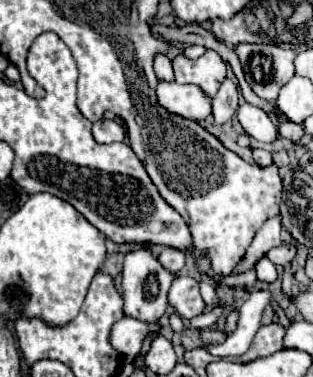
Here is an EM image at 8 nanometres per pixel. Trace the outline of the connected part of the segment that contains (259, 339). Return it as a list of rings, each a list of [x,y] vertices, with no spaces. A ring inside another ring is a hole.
[[[280,323],[262,325],[262,327],[256,331],[254,341],[252,341],[250,349],[246,351],[246,355],[240,357],[240,359],[234,359],[234,361],[252,361],[252,359],[256,359],[256,357],[264,357],[264,355],[270,355],[270,353],[282,349],[284,331],[286,331],[286,327],[282,327]]]

